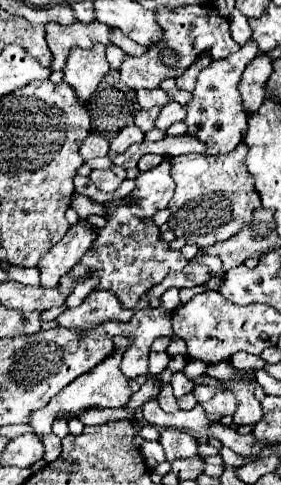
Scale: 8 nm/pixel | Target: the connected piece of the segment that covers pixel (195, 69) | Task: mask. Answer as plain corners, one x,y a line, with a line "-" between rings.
201,58
199,62
195,62
195,66
191,66
191,70
187,70
185,74
181,74
181,76
177,78
177,88
193,92
193,88
195,88
195,82
197,82
197,76
199,76
199,72
201,72
203,68
207,68
209,64
211,64
211,58

